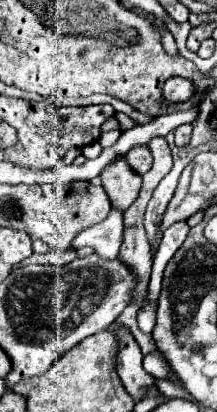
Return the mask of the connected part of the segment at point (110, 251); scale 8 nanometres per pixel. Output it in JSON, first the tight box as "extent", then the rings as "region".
{"extent":[73,208,123,260],"region":[[[115,208],[103,222],[79,232],[73,240],[73,248],[91,246],[105,260],[115,260],[119,256],[121,244],[123,244],[123,214]]]}

